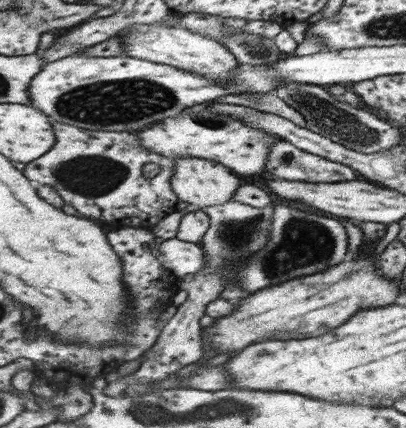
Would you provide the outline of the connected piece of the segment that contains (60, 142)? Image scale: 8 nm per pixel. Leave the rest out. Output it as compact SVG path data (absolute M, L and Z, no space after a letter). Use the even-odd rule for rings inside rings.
M65 123L53 125L57 131L57 143L54 149L35 162L26 164L23 171L27 171L27 177L33 181L55 186L64 201L73 205L81 215L91 220L97 219L97 222L101 221L103 225L106 224L113 230L118 227L142 227L151 230L167 215L178 211L180 199L172 187L177 163L173 158L145 148L136 132L88 130ZM147 163L157 163L161 167L159 174L151 178L145 177L143 167Z

